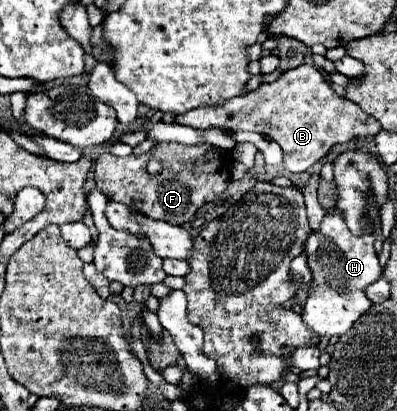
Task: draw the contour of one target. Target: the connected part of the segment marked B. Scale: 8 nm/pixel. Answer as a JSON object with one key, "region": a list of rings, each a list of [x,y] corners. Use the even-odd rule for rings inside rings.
{"region":[[[309,64],[287,70],[279,80],[261,84],[257,90],[247,92],[225,106],[201,106],[201,110],[189,110],[175,118],[177,124],[191,128],[221,128],[231,132],[257,132],[265,138],[275,140],[285,154],[285,168],[291,172],[309,172],[311,166],[335,146],[345,144],[353,138],[367,138],[381,132],[379,122],[365,114],[351,100],[337,96],[323,74]]]}

